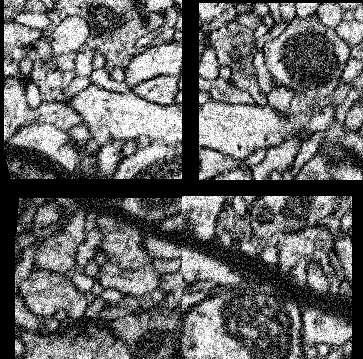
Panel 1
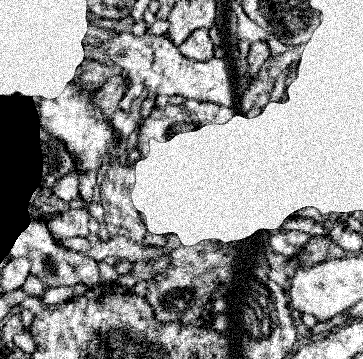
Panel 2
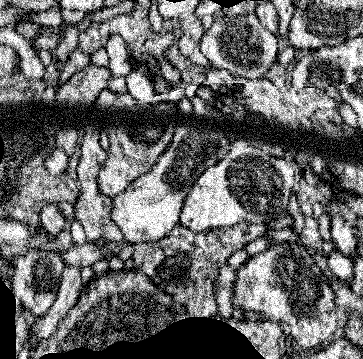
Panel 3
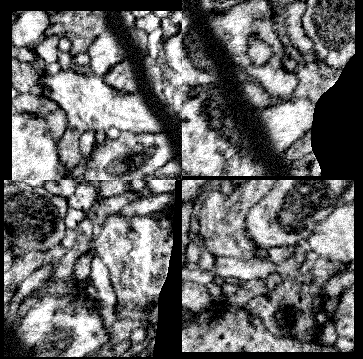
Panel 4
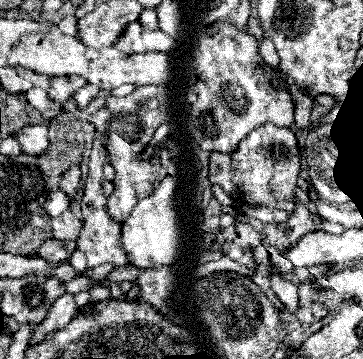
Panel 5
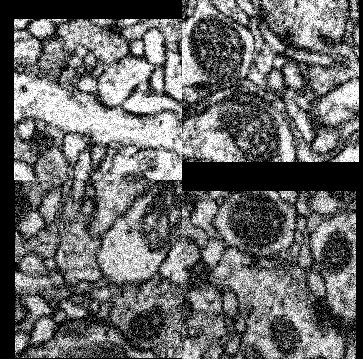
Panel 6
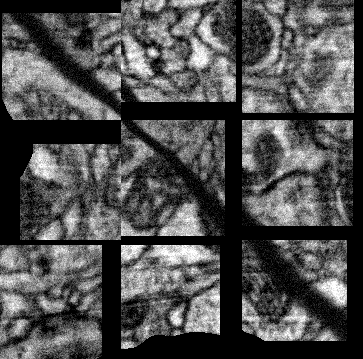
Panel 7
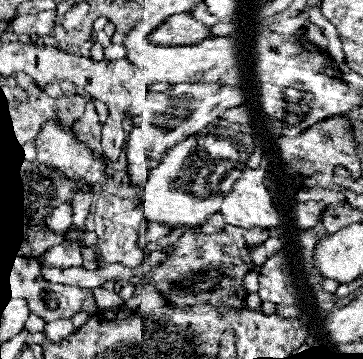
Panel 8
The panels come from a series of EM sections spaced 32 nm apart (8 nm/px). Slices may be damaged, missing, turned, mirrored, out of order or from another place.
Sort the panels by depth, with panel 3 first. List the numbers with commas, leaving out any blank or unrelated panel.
3, 5, 6, 7, 8, 2, 4, 1

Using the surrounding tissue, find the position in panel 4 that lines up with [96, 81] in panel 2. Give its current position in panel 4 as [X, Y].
[38, 116]

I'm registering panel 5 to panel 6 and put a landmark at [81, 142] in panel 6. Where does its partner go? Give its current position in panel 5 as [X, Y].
[69, 84]

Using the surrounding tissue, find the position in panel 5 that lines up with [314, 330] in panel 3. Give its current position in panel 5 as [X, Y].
[250, 352]

